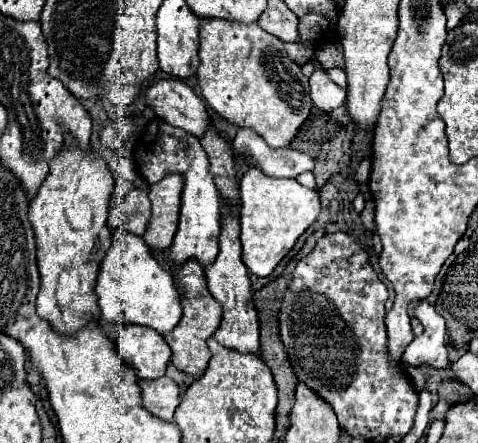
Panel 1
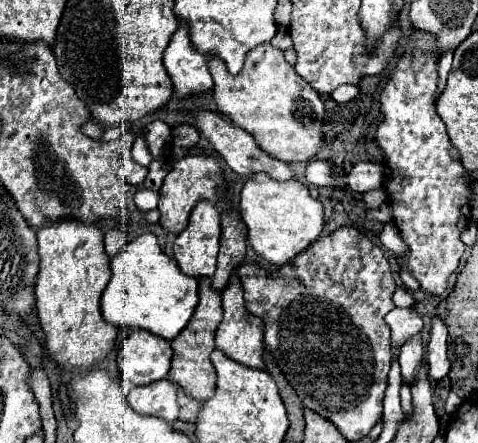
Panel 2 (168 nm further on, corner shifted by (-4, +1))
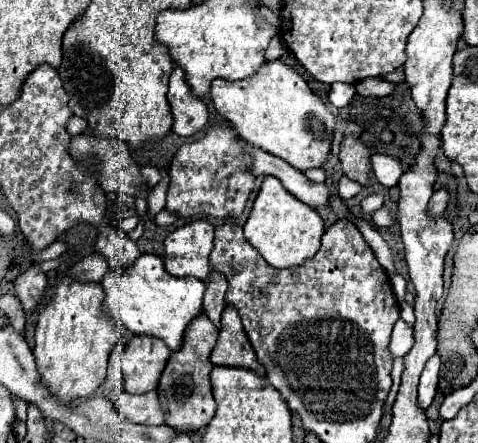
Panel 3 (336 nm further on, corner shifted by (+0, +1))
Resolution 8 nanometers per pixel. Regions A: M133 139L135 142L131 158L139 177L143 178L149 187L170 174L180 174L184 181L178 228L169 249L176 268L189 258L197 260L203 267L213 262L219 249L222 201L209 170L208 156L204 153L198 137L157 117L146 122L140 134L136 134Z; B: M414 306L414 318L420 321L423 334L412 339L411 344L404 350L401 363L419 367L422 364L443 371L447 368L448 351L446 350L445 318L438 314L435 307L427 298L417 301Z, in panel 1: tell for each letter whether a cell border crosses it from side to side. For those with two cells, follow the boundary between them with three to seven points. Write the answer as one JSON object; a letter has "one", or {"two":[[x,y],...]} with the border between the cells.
{"A":"one","B":"one"}

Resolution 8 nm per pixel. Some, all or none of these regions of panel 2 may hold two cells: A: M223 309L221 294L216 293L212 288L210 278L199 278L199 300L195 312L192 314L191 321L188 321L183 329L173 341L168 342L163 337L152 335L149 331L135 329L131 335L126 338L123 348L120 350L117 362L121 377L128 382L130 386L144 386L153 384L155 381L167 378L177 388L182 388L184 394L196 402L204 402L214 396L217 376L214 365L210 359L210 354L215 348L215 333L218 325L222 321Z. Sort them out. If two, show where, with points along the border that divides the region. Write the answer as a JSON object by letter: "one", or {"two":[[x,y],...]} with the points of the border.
{"A":{"two":[[171,342],[172,357],[167,378]]}}

